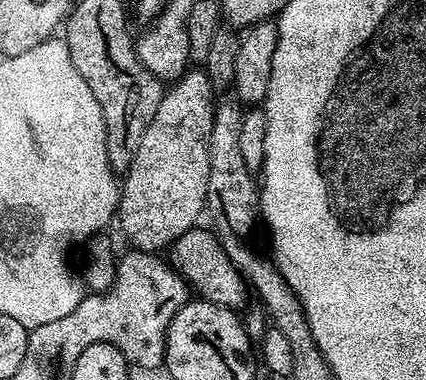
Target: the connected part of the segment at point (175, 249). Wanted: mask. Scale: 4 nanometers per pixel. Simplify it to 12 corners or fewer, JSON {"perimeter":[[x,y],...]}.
{"perimeter":[[195,225],[170,265],[204,302],[239,308],[249,285],[222,241]]}

